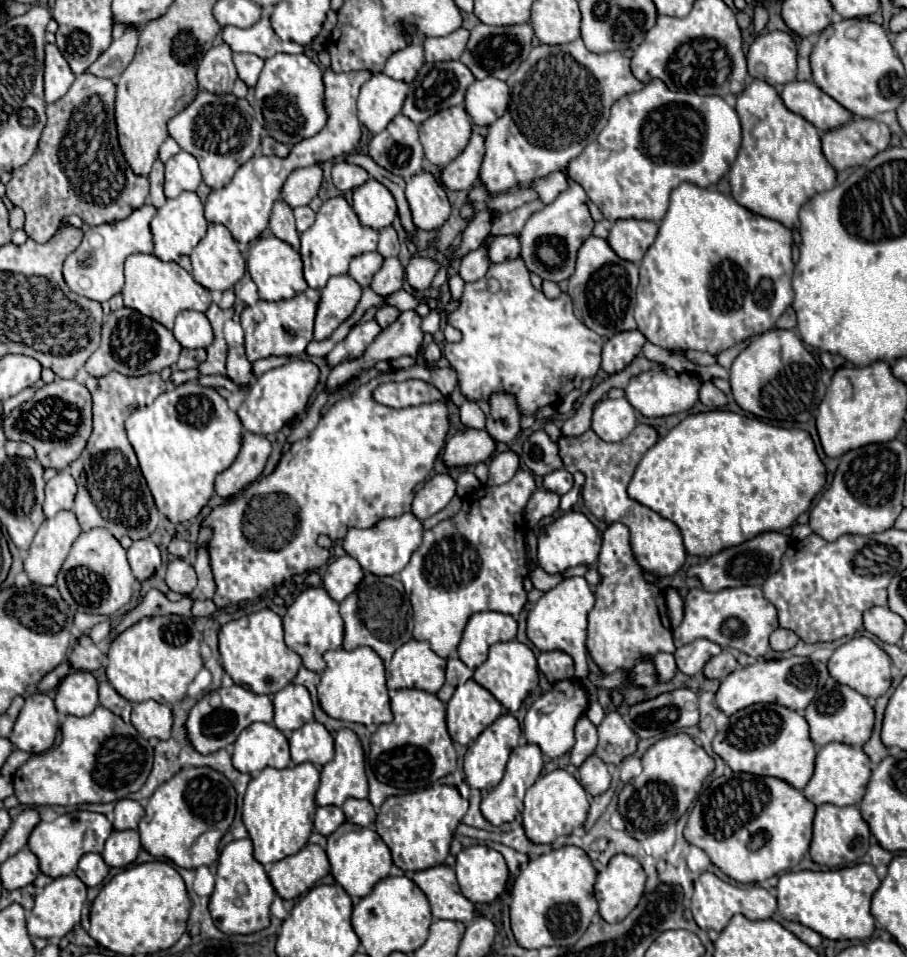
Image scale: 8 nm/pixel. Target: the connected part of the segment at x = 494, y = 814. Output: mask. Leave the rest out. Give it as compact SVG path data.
M536 745L516 747L516 749L510 753L502 780L482 799L482 803L480 803L482 815L484 815L492 825L502 825L502 823L512 821L516 815L522 812L526 789L532 787L534 781L538 779L538 775L540 775L540 771L542 771L542 765L544 765L544 761L542 761L542 751L540 751Z

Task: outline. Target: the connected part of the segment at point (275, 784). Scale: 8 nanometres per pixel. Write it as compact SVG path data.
M302 763L286 769L266 767L250 779L250 785L243 799L242 821L250 833L254 845L254 859L258 863L262 865L276 863L288 855L298 853L308 843L308 837L312 833L312 823L314 823L314 811L316 811L314 795L318 791L318 781L320 781L320 773L312 763Z

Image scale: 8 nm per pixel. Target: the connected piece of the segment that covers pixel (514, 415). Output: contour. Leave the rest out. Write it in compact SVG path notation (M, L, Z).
M492 395L486 431L496 443L508 443L520 433L520 411L512 395Z

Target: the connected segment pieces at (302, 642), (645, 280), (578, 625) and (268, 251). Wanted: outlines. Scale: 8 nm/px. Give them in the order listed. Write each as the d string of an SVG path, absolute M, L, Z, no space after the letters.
M308 587L304 589L294 603L286 609L286 615L282 617L284 623L284 641L286 645L302 657L302 663L306 669L314 673L322 673L326 669L326 663L322 655L332 649L342 647L344 637L344 623L338 613L338 603L326 593L324 587Z
M682 183L672 191L658 237L640 265L638 303L634 311L638 331L662 349L698 349L718 355L742 339L756 337L774 327L778 317L794 301L794 267L792 231L788 227L748 211L728 195Z
M570 577L562 579L554 589L546 591L540 601L532 607L528 615L528 639L540 649L540 651L566 651L574 657L576 669L580 669L580 677L588 675L586 665L586 617L590 609L594 607L594 593L584 577Z
M262 237L248 253L248 273L252 281L258 287L258 295L264 301L280 301L290 299L302 291L308 289L304 277L302 277L302 261L300 253L294 251L288 243L276 239L276 237Z

